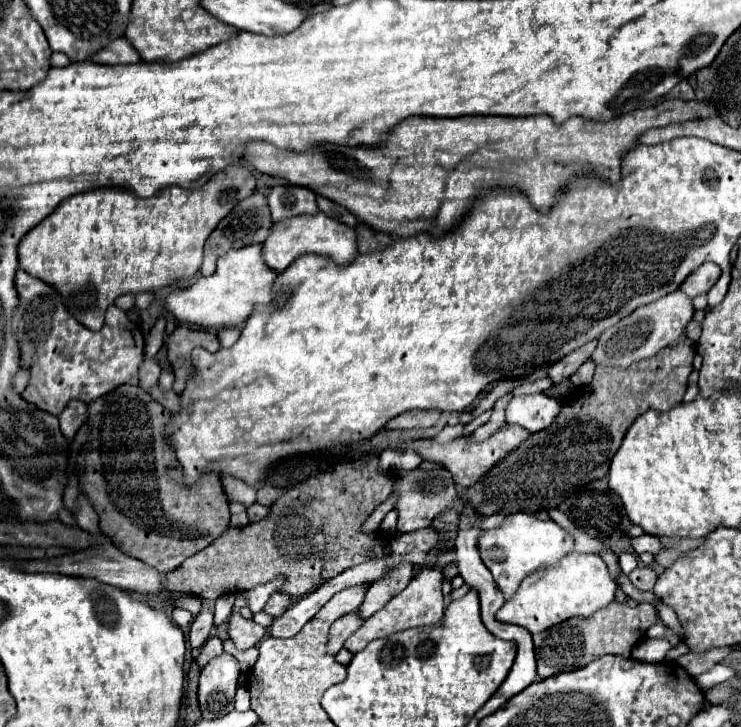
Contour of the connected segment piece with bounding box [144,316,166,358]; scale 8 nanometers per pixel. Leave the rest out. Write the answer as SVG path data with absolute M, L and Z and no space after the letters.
M161 316L149 334L145 338L145 355L147 358L154 358L163 346L163 335L165 332L166 319Z

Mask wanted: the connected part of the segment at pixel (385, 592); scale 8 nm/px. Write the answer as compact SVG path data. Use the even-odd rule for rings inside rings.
M402 564L372 583L366 592L362 606L358 608L362 618L370 618L374 612L378 612L382 606L386 606L398 592L402 592L408 586L412 576L414 576L414 566Z

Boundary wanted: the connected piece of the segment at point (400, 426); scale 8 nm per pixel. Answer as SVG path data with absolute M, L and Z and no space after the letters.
M410 410L396 418L392 418L386 428L388 430L408 430L408 428L430 428L440 420L438 410Z

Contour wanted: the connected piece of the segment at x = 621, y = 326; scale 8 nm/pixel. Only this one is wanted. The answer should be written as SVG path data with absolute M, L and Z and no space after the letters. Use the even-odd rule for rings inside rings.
M678 290L668 294L668 296L662 296L660 300L644 304L644 306L636 308L630 316L620 320L616 326L608 328L598 338L598 346L592 352L590 360L596 366L628 368L632 362L652 358L658 350L662 350L666 346L674 346L678 342L678 338L684 332L686 324L692 320L692 314L694 314L692 302L688 300L688 296L680 294Z

